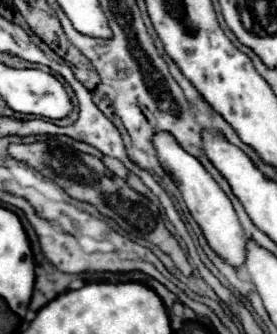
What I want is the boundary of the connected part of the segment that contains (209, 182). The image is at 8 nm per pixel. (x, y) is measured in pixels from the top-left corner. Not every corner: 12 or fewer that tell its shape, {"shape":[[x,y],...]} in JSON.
{"shape":[[155,132],[175,180],[211,248],[237,270],[245,232],[231,200],[169,132]]}

